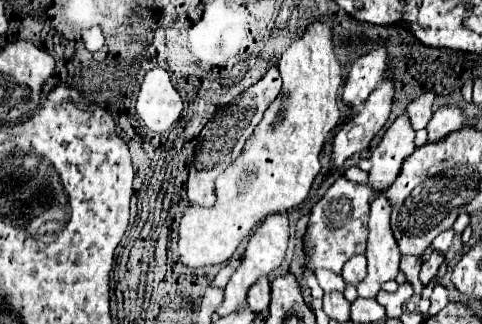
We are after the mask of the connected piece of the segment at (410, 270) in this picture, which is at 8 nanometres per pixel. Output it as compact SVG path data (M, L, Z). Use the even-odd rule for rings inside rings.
M402 256L400 258L400 270L406 274L406 280L412 284L414 292L422 292L424 284L418 278L418 266L422 264L420 258L410 258L410 256Z

